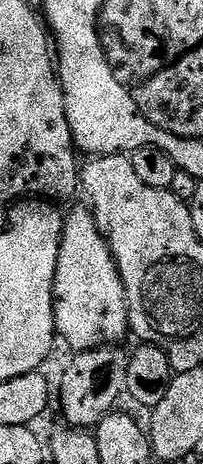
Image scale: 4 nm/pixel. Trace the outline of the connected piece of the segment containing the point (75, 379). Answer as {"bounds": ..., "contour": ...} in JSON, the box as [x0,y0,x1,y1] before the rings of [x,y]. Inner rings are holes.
{"bounds":[60,347,129,430],"contour":[[[105,347],[103,349],[86,349],[75,354],[76,357],[64,369],[64,374],[60,377],[60,409],[64,412],[63,419],[69,426],[75,426],[81,430],[91,430],[99,425],[103,417],[108,416],[117,408],[116,400],[120,393],[125,392],[127,383],[127,365],[129,354],[120,347]]]}

